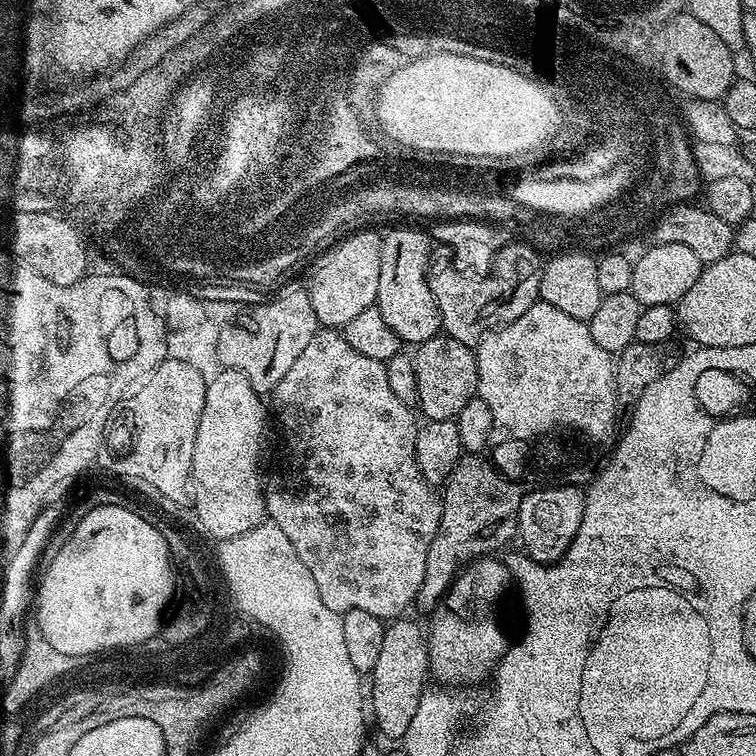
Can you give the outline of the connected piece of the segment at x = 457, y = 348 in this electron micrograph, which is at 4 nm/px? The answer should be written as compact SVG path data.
M441 334L419 345L415 349L412 365L418 382L416 404L419 415L425 421L455 421L462 406L466 406L466 402L470 402L477 395L476 353L469 345L458 342L454 338Z

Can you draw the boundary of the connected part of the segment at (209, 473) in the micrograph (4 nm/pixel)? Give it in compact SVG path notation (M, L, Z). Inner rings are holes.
M224 368L217 371L216 377L207 381L208 389L206 390L206 402L202 406L202 418L198 418L198 438L194 438L194 462L192 463L192 490L190 493L191 507L196 507L196 520L213 536L216 542L229 540L238 534L246 534L246 530L250 530L254 526L258 526L266 516L264 507L264 489L262 487L262 476L260 480L260 463L264 460L264 439L268 436L268 424L270 428L270 416L266 411L266 404L262 401L261 393L254 390L254 386L250 386L250 378L246 378L246 374L238 374L238 370L230 370Z

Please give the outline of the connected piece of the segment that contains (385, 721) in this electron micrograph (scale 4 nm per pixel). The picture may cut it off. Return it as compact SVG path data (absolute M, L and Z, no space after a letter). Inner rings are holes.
M397 618L384 629L382 650L378 654L378 663L370 673L372 680L372 716L376 719L376 728L388 740L403 741L410 730L410 722L414 722L414 714L418 714L420 700L426 695L424 683L430 680L428 663L428 637L423 627L419 628L409 618Z

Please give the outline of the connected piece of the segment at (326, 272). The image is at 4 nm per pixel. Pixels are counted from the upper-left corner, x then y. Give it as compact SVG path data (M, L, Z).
M353 231L343 238L337 239L312 264L312 273L308 276L306 287L310 294L310 302L314 306L317 325L325 328L343 329L346 322L351 322L362 310L373 307L378 294L378 274L382 271L382 236L376 232Z

